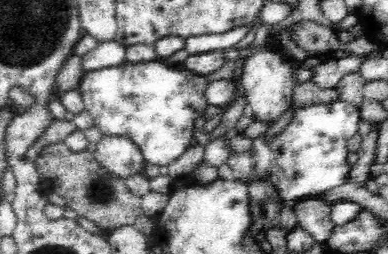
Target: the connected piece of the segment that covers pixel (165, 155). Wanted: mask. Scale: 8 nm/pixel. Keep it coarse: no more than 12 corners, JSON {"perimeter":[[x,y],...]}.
{"perimeter":[[161,61],[84,73],[103,135],[151,165],[187,151],[207,75]]}

